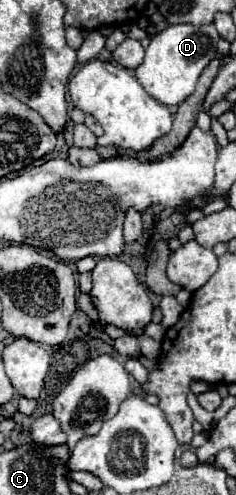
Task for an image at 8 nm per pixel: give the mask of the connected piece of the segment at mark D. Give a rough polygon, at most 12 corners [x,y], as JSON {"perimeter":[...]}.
{"perimeter":[[173,24],[135,76],[161,104],[181,104],[217,56],[215,24]]}

